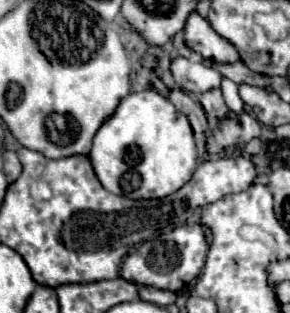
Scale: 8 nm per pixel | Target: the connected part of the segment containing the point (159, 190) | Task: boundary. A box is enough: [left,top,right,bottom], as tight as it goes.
[90,91,198,199]

